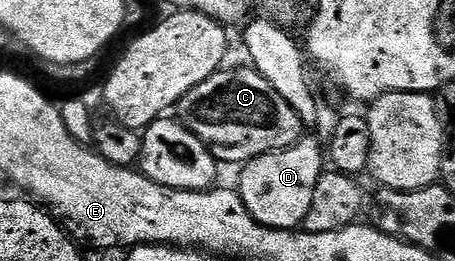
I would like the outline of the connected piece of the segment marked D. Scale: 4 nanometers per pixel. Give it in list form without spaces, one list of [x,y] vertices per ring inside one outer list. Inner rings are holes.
[[[303,139],[287,149],[253,157],[241,169],[236,191],[254,218],[270,229],[298,229],[306,220],[308,207],[312,207],[312,194],[324,171],[324,149]]]

